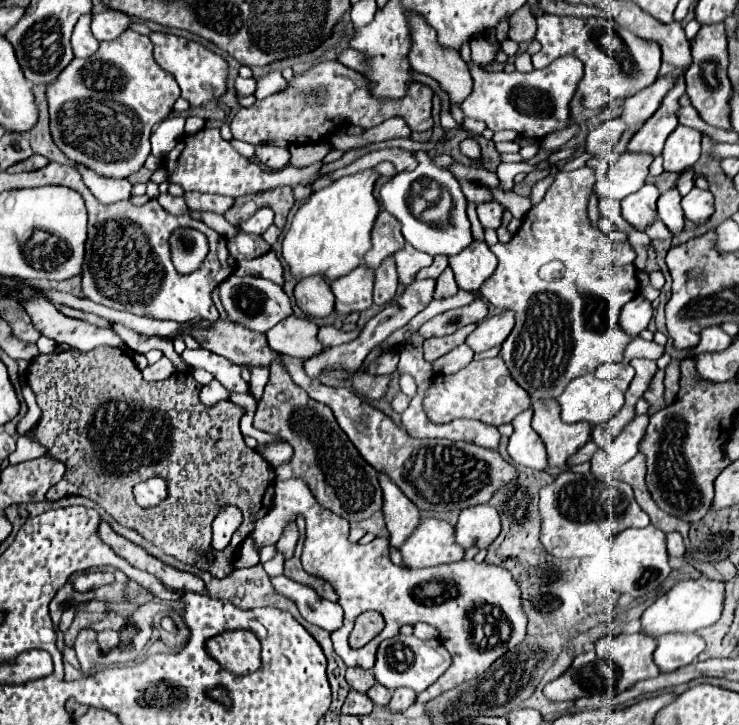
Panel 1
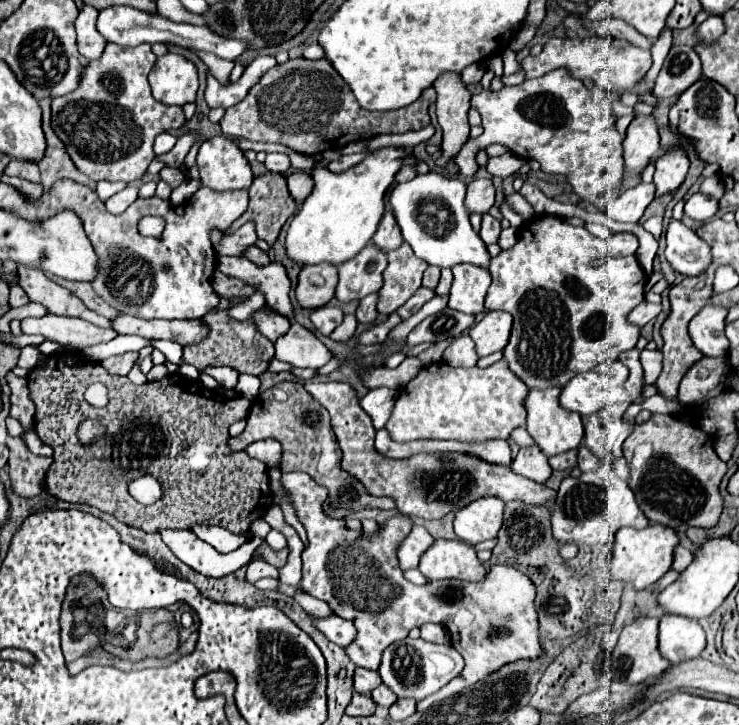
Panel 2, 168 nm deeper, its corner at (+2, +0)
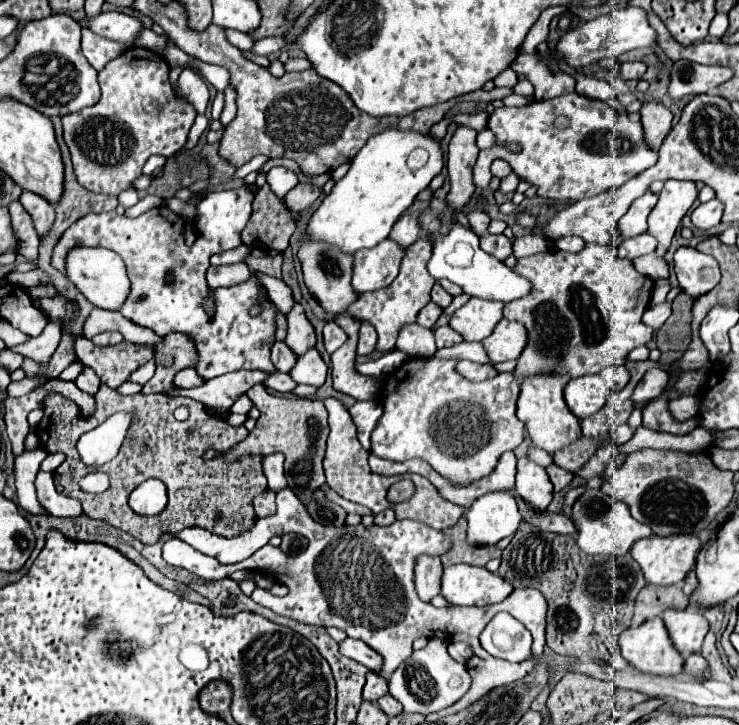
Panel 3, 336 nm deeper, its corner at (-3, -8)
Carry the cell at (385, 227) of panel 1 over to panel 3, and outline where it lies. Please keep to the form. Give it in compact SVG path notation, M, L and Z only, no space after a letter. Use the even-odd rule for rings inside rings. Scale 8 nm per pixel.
M407 210L401 214L401 218L395 222L389 238L395 240L401 248L407 248L411 246L417 238L419 238L419 224L417 224L417 216L419 212L413 212L413 210Z

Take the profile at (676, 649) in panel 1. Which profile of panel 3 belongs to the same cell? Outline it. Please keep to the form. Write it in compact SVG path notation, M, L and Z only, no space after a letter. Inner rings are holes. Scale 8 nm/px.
M667 610L663 614L663 622L667 626L673 646L679 650L683 658L687 658L693 652L701 652L705 634L709 630L709 622L703 618L703 614L693 610L683 612Z

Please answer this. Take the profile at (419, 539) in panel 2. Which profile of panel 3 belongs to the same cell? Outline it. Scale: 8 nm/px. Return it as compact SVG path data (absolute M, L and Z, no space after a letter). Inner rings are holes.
M421 554L415 562L415 588L421 600L429 602L439 594L439 576L441 576L441 558Z

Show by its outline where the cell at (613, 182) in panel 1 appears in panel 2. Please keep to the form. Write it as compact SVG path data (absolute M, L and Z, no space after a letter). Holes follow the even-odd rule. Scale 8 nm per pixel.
M638 114L630 122L624 138L624 174L636 176L660 150L658 124L654 116Z

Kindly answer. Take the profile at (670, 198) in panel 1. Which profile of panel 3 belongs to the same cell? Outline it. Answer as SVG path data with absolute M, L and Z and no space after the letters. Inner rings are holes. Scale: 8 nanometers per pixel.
M691 246L677 248L673 256L673 266L675 266L675 276L679 280L679 286L691 298L697 298L713 290L721 278L719 262L713 256L703 254Z

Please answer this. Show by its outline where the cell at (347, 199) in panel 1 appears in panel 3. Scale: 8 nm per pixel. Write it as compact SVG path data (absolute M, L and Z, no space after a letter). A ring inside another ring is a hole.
M389 130L373 136L359 154L351 160L351 168L333 190L323 198L321 206L311 214L307 222L307 234L315 242L327 242L337 246L343 254L355 254L361 248L373 248L383 242L397 218L411 206L415 196L429 186L429 182L441 172L443 156L435 138L419 136L417 132ZM415 148L425 148L429 160L419 170L409 170L407 156Z

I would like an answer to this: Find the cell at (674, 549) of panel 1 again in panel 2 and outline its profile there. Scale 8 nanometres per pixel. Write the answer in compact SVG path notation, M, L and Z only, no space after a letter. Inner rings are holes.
M678 546L676 550L674 550L674 564L672 564L672 568L676 570L676 572L682 572L682 570L686 570L688 568L688 564L692 562L692 552L688 552L686 548L682 548L682 546Z

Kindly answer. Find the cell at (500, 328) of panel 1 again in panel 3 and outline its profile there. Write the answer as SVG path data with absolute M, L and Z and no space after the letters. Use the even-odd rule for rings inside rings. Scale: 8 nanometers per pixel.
M505 318L499 320L495 330L483 340L483 348L491 364L505 362L505 360L517 360L525 344L527 344L525 326L519 322L505 320Z

